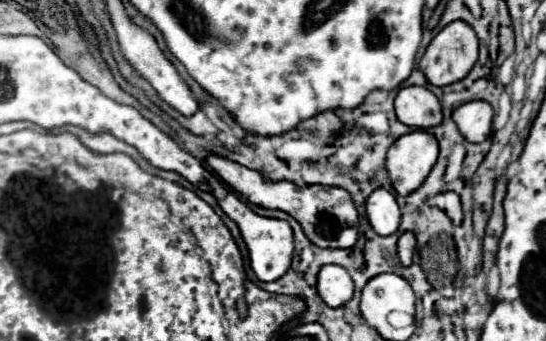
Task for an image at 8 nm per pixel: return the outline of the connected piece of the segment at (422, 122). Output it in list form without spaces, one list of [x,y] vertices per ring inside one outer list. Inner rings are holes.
[[[402,87],[394,99],[398,121],[412,127],[434,127],[442,123],[440,101],[426,87]]]

